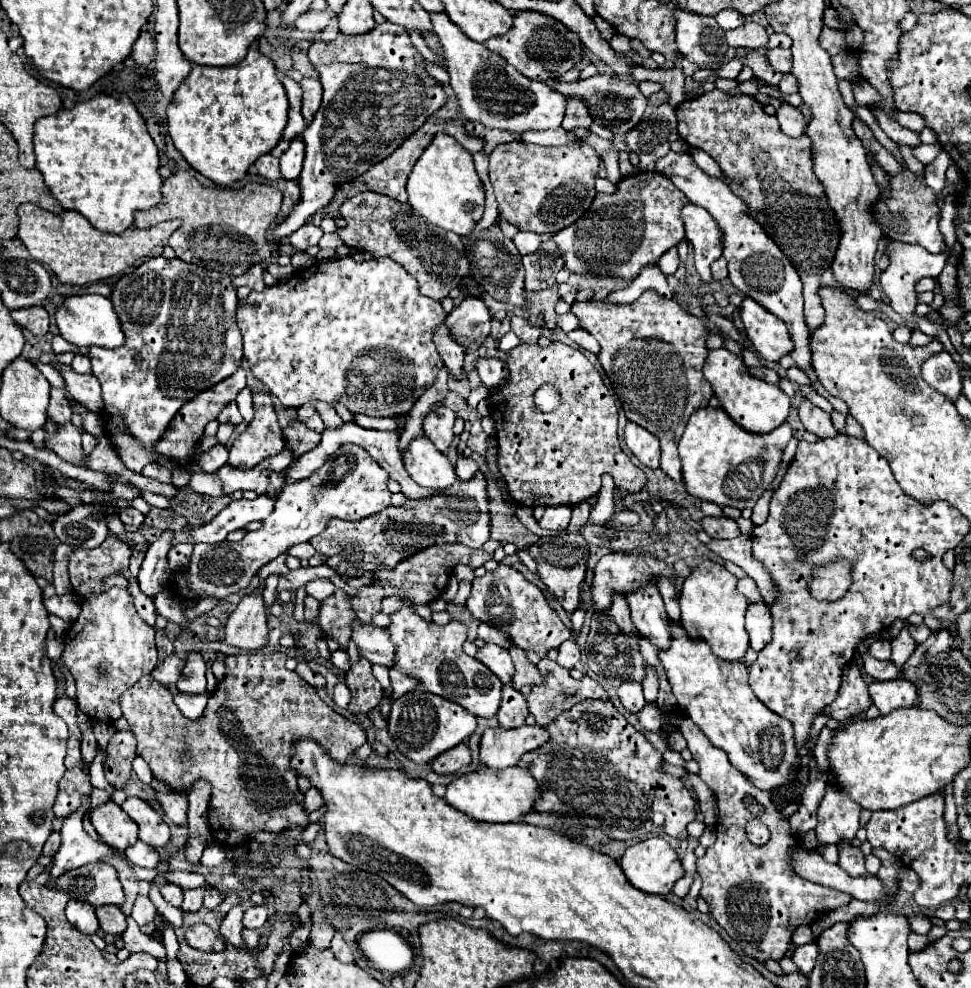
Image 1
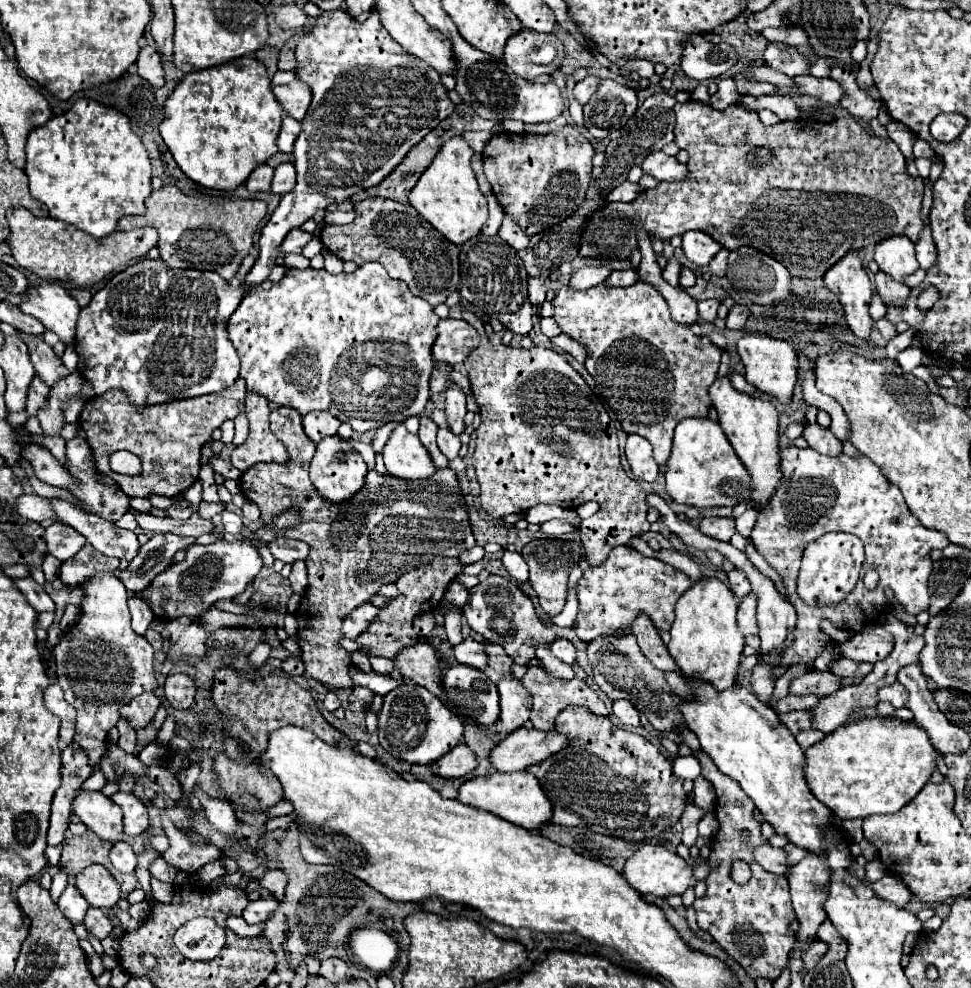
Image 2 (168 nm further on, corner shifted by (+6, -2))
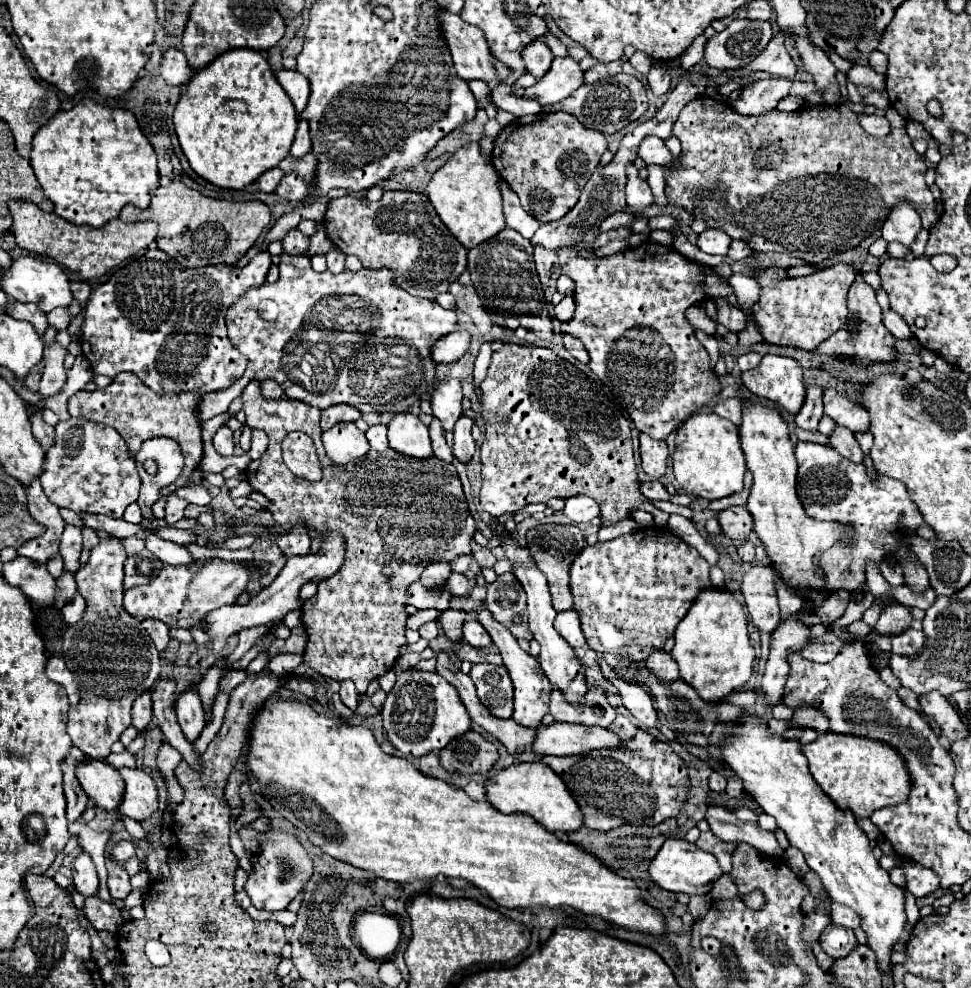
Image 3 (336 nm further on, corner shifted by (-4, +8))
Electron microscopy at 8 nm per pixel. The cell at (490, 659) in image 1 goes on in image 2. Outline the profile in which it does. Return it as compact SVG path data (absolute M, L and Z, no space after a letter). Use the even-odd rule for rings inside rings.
M464 639L462 643L458 643L454 647L454 657L458 663L464 663L464 665L470 665L476 669L486 667L486 663L488 663L488 657L484 653L484 645L474 639Z

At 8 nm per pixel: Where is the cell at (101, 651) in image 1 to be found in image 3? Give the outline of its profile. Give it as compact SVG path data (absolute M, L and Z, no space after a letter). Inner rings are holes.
M110 539L102 541L96 545L90 553L90 559L86 565L82 565L76 571L76 583L78 591L86 599L86 613L80 621L68 627L64 633L64 661L68 669L72 671L78 689L80 689L80 705L76 709L70 709L68 713L68 735L72 739L72 745L76 745L84 755L92 759L104 759L110 753L112 743L116 743L122 735L122 731L130 725L130 709L132 701L152 689L160 681L160 655L150 639L150 635L144 631L138 619L134 619L122 605L124 599L124 561L126 561L126 551L120 539Z

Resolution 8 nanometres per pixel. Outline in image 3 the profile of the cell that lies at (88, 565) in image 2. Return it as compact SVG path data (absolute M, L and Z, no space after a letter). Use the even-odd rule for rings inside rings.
M84 527L84 529L82 529L82 533L84 533L84 547L82 547L82 555L80 555L80 565L84 565L84 563L88 561L92 547L96 547L96 545L100 543L100 537L96 535L96 531L92 531L92 529Z

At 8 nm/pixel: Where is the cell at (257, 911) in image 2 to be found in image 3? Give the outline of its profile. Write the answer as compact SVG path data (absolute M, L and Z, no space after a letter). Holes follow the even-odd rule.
M270 829L260 835L260 859L254 863L254 873L250 873L244 889L248 891L252 905L262 911L280 911L298 895L308 877L312 875L312 861L306 855L304 847L290 833Z

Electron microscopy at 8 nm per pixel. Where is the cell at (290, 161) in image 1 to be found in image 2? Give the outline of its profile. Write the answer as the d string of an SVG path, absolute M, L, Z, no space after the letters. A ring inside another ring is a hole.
M282 163L274 169L274 179L272 179L272 193L276 195L286 195L294 189L296 183L296 171L292 163Z

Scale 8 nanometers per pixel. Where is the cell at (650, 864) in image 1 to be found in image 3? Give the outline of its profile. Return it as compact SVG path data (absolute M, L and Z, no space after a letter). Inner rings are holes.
M666 839L660 851L656 853L656 857L652 859L652 863L648 865L648 873L658 887L674 893L684 891L688 895L708 893L710 885L722 875L718 861L716 857L712 857L712 853L704 853L694 843L688 843L684 839Z

